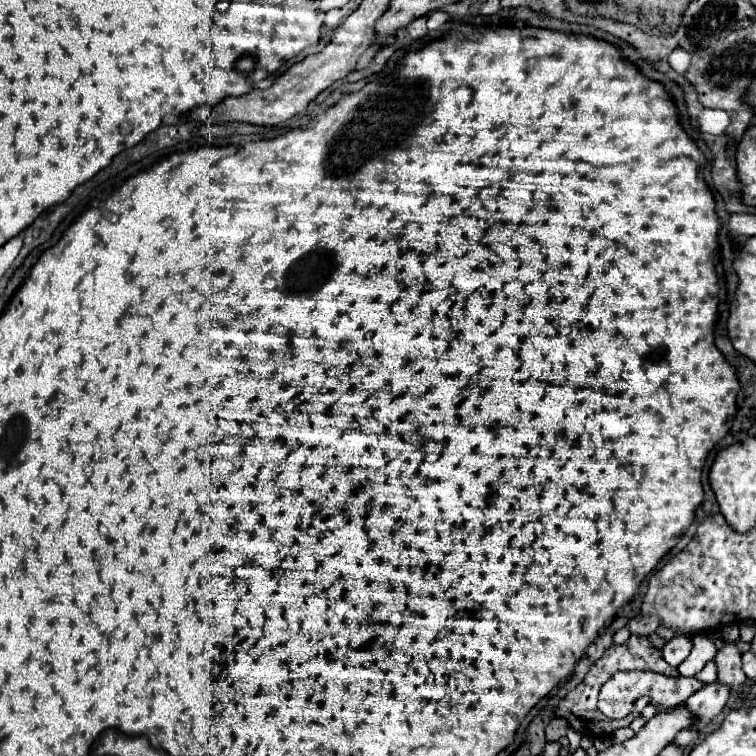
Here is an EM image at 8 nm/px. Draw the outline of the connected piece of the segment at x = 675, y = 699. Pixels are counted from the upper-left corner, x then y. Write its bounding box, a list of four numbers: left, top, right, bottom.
[598,671,704,719]

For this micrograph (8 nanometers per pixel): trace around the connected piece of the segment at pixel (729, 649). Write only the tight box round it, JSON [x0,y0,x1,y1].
[714,643,746,689]

